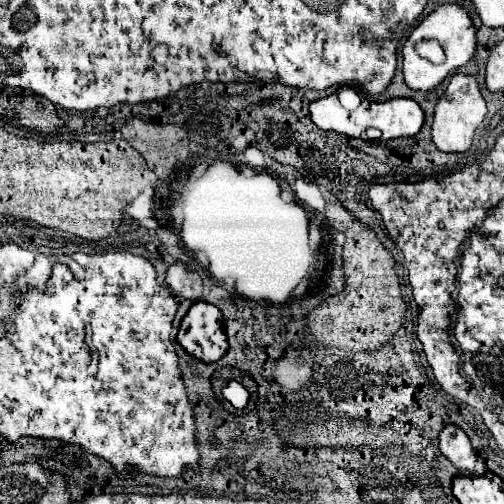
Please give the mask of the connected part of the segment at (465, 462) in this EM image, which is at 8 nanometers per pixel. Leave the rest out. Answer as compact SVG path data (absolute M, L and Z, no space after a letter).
M447 424L439 434L439 450L459 468L461 474L473 474L477 454L469 436L455 424Z

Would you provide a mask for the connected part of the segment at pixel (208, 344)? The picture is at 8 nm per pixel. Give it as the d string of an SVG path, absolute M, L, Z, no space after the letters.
M195 302L181 320L177 342L203 362L217 362L229 350L221 310L209 302Z

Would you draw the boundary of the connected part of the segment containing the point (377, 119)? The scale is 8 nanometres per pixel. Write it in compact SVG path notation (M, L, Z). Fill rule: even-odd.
M337 94L319 98L315 102L311 102L309 106L309 114L315 126L319 126L321 130L331 130L337 134L345 134L351 138L365 138L365 130L369 126L373 128L381 128L383 136L381 140L389 140L389 138L401 138L401 136L415 136L421 126L423 126L423 110L419 108L419 104L411 98L391 98L387 102L371 102L367 98L361 98L361 104L355 110L347 110L341 106Z

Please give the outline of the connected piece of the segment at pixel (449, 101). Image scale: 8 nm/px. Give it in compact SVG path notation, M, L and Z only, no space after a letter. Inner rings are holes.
M455 74L443 96L439 98L437 106L435 106L435 116L433 116L433 124L431 124L431 140L435 144L437 150L441 152L465 152L471 146L471 138L475 134L475 130L479 128L479 124L483 122L487 114L487 106L485 100L479 92L477 80L473 76L465 76L465 74Z

